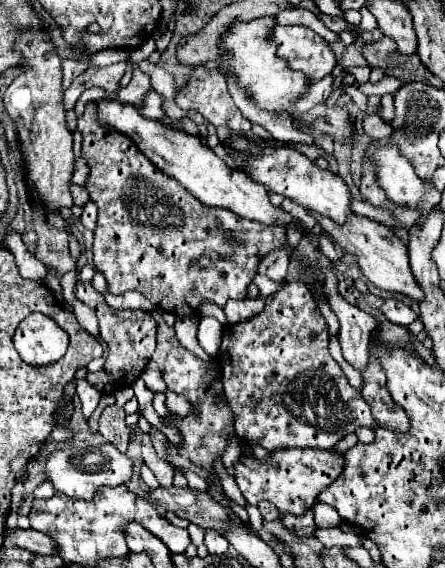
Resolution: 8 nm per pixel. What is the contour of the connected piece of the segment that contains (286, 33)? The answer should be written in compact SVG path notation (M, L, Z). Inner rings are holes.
M276 24L272 28L270 40L278 46L278 56L282 60L286 60L288 68L300 70L306 76L308 84L328 76L332 72L332 68L336 66L336 58L334 58L330 46L328 46L328 42L324 42L324 38L320 38L316 32L312 32L306 26L278 26Z

